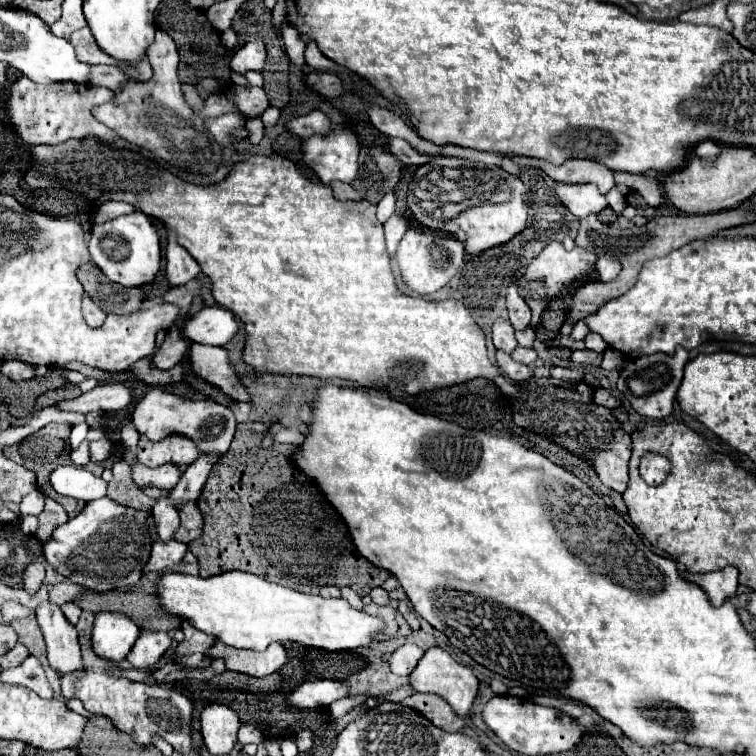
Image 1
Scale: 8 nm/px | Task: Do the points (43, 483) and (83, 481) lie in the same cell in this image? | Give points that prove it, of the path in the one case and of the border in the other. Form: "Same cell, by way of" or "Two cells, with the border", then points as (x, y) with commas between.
Two cells, with the border (72, 465), (55, 468), (50, 477), (51, 486), (61, 496), (76, 498), (86, 503)

